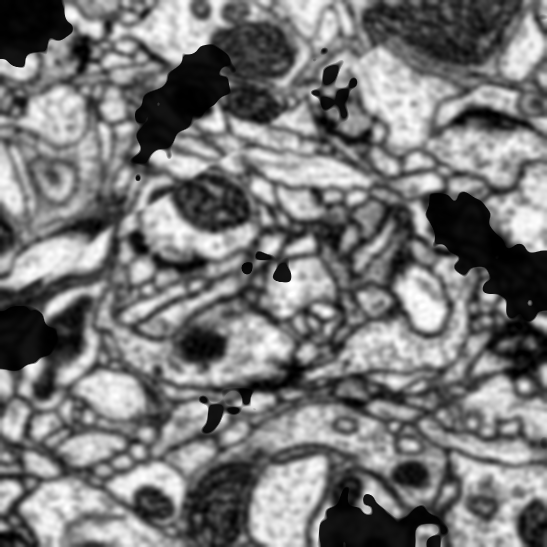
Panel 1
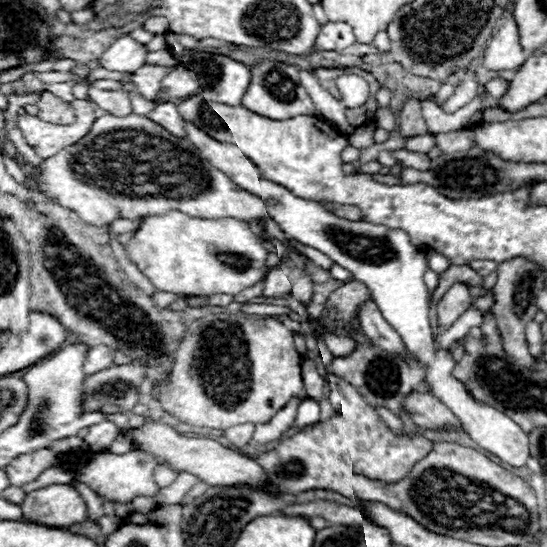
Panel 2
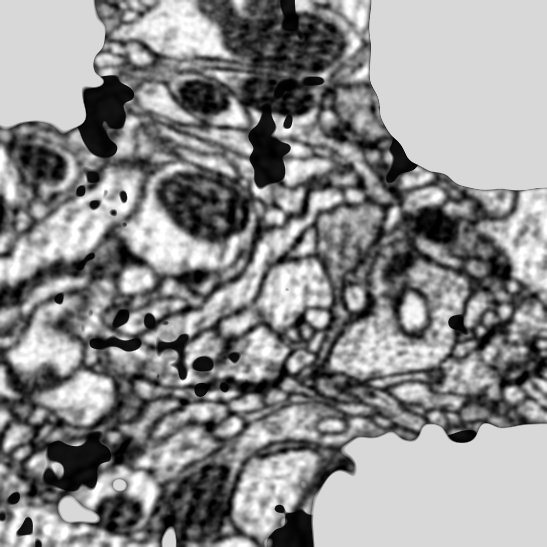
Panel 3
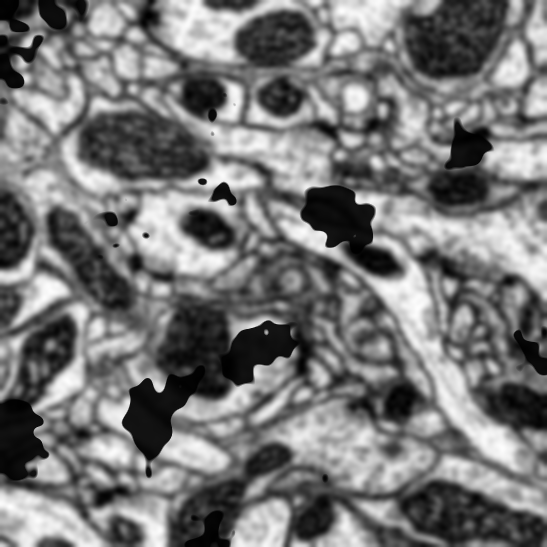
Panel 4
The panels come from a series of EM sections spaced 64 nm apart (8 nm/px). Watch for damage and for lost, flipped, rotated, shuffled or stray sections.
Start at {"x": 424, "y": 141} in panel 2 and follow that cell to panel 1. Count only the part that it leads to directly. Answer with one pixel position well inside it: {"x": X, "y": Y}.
{"x": 416, "y": 161}

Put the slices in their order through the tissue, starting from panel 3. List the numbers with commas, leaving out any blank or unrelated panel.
3, 1, 4, 2

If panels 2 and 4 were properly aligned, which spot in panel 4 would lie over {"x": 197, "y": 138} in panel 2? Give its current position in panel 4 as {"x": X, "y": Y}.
{"x": 183, "y": 118}

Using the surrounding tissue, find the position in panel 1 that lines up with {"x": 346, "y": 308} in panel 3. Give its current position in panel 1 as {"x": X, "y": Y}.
{"x": 356, "y": 301}

